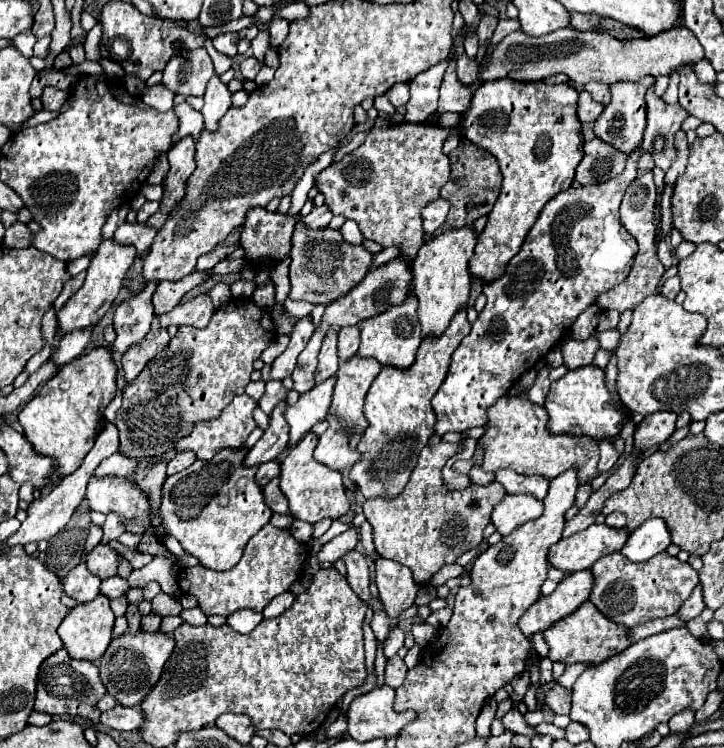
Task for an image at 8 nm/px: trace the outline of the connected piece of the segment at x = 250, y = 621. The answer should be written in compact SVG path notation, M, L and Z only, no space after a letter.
M240 609L232 615L228 615L226 621L234 631L250 633L262 621L262 613L256 613L256 611L250 611L250 609Z

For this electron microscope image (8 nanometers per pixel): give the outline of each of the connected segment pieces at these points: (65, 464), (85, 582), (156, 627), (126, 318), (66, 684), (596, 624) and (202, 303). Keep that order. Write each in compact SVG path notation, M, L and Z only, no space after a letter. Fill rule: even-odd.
M94 347L90 353L62 365L58 373L42 385L38 395L20 411L18 419L26 439L34 445L36 453L54 459L58 475L64 477L74 473L92 449L94 437L102 425L102 413L116 393L116 375L118 367L112 359L112 351L106 347Z
M80 563L64 579L64 591L78 603L92 601L100 593L100 579L96 575L88 573L86 565Z
M144 615L142 617L142 623L140 623L140 627L142 627L142 631L146 631L146 633L158 633L160 631L160 621L162 621L162 617L160 615Z
M148 281L146 289L138 293L136 297L124 301L118 305L114 313L114 327L116 327L116 341L112 347L118 351L118 355L124 355L136 341L142 341L148 335L154 307L152 307L152 295L156 291L158 283Z
M62 647L56 653L52 653L52 657L44 661L44 665L40 665L34 709L50 715L66 715L66 713L80 715L96 725L100 719L100 711L96 709L96 703L104 693L106 689L98 677L98 667L90 661L80 661L76 665L76 661L70 659L68 651ZM82 667L84 667L84 673L82 673Z
M584 601L584 605L580 605L566 619L556 621L556 625L552 625L552 629L546 629L542 635L544 635L544 639L550 647L548 657L552 661L560 661L560 663L566 663L566 665L570 665L570 663L598 665L606 659L610 659L612 655L624 651L630 645L626 633L628 633L626 627L612 623L590 601Z
M198 295L186 303L176 305L172 311L158 315L158 321L160 321L160 327L164 327L164 329L170 325L176 325L176 327L192 325L192 327L204 329L214 313L216 313L216 309L214 309L210 297Z

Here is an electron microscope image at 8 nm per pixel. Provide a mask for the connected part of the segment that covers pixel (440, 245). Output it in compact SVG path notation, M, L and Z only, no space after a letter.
M472 225L464 229L444 229L438 237L428 239L422 249L418 251L412 263L412 289L420 301L418 307L418 321L422 325L422 337L426 335L440 335L448 327L452 315L468 303L470 293L470 273L468 261L474 253L478 241L478 233Z

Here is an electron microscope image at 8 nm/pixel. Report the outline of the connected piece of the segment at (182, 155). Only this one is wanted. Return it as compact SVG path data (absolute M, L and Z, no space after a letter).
M182 137L170 151L168 151L168 161L170 161L170 171L166 175L166 193L160 203L160 211L148 221L148 225L154 225L160 229L170 215L170 211L176 207L176 203L184 197L184 185L186 179L194 171L194 153L196 153L196 143L192 137Z

